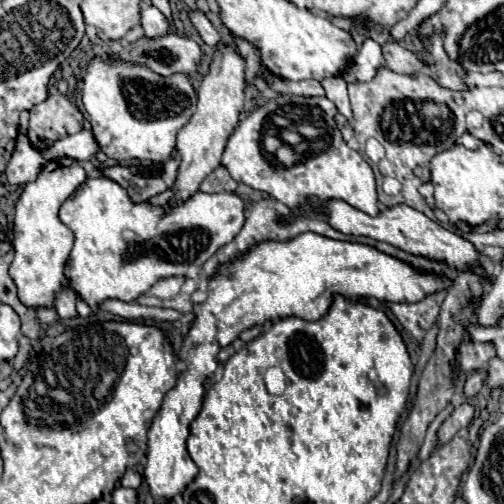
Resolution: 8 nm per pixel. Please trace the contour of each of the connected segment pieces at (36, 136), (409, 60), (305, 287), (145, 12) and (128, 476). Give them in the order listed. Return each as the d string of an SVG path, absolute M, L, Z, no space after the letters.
M61 79L58 84L58 94L48 96L44 102L30 110L30 126L28 138L36 150L48 148L48 144L76 134L82 130L82 114L78 108L66 100L68 83Z
M386 42L382 46L382 50L384 50L384 58L386 58L386 68L390 68L394 72L416 74L426 68L424 60L416 52L402 48L398 42Z
M304 232L288 242L262 240L234 262L218 266L214 276L208 278L206 302L194 306L194 322L178 352L186 370L180 372L174 390L164 396L162 408L148 430L148 462L144 476L152 498L162 496L164 502L168 502L194 480L198 468L186 450L188 424L196 418L196 412L200 412L200 400L206 392L204 382L210 380L220 366L220 350L230 346L244 330L284 316L318 320L328 312L334 294L346 298L374 296L388 302L418 302L448 286L450 280L438 274L420 274L412 266L372 246L340 242L314 232Z
M156 6L142 8L142 12L140 12L140 24L142 24L144 36L148 36L148 38L158 38L158 36L168 34L168 26L170 26L168 20L166 20L166 16Z
M130 468L130 470L126 470L126 472L124 472L124 476L122 476L120 484L122 484L122 486L124 486L124 484L128 484L128 486L124 486L124 488L136 488L136 490L140 490L140 486L142 486L142 474L140 474L138 470Z

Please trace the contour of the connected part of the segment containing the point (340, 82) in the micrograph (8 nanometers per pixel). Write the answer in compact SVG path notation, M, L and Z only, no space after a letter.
M332 76L332 78L326 78L322 82L322 86L326 88L326 98L330 98L336 104L338 112L350 120L352 118L352 110L350 110L350 102L348 102L346 80L342 76Z

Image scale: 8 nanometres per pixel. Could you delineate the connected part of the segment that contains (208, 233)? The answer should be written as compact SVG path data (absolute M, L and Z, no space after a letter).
M88 178L88 180L62 204L62 208L60 208L60 220L62 220L62 222L74 232L74 236L76 236L74 248L72 248L70 258L68 258L66 262L65 275L68 276L70 286L76 290L76 294L78 294L92 310L98 310L98 304L104 302L104 300L108 300L108 298L118 298L118 300L124 300L124 302L132 302L132 300L136 300L138 296L142 296L144 292L148 292L150 286L152 286L154 282L158 282L160 278L170 278L170 276L184 278L184 276L186 276L186 270L188 270L192 264L202 266L220 246L232 242L232 238L240 232L240 228L242 228L242 224L244 224L244 208L246 208L246 204L244 204L244 200L242 200L238 194L226 194L226 192L222 192L222 194L204 194L204 192L196 192L190 200L186 200L186 202L182 202L182 204L176 204L176 206L172 206L172 208L166 212L162 206L152 206L150 202L132 204L132 202L128 200L128 194L124 192L124 188L120 188L120 184L116 184L116 182L108 180L108 178Z

